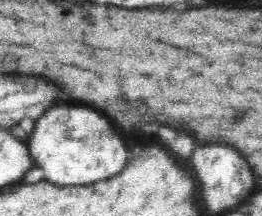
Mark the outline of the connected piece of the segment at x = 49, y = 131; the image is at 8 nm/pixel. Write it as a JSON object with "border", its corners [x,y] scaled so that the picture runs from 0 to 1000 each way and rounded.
{"border":[[[187,495],[137,551],[126,625],[103,662],[130,773],[168,801],[168,833],[233,866],[302,866],[408,838],[477,773],[477,671],[416,560],[317,495]]]}

